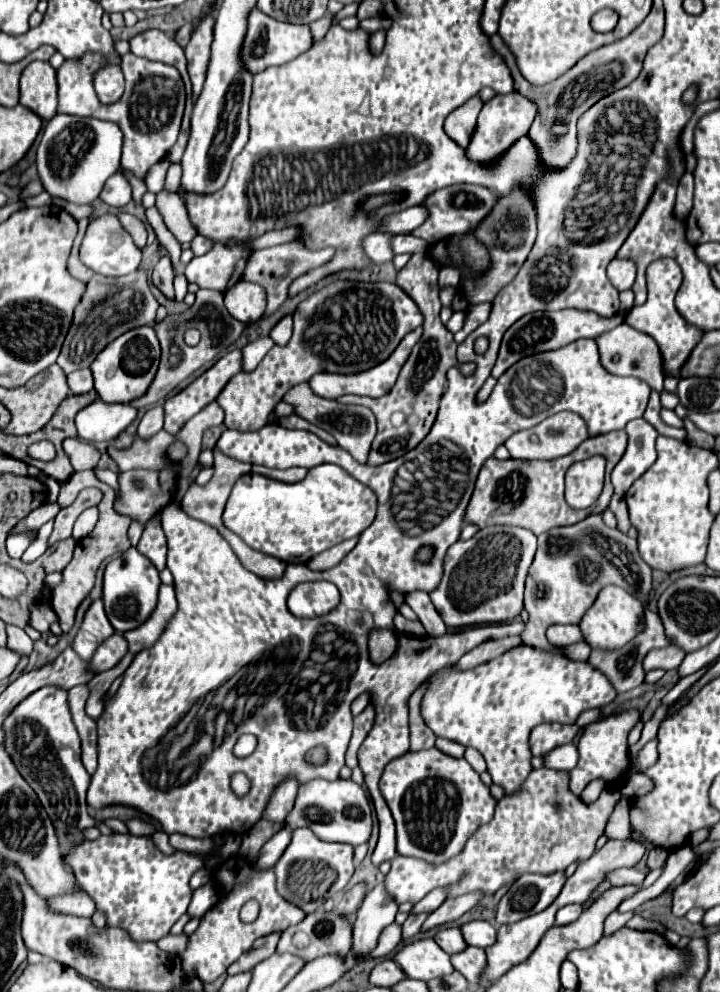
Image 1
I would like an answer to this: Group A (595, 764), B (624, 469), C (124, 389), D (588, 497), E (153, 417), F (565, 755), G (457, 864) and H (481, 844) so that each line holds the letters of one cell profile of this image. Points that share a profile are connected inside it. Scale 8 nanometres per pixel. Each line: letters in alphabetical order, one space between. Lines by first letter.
A
B
C
D
E
F
G H

